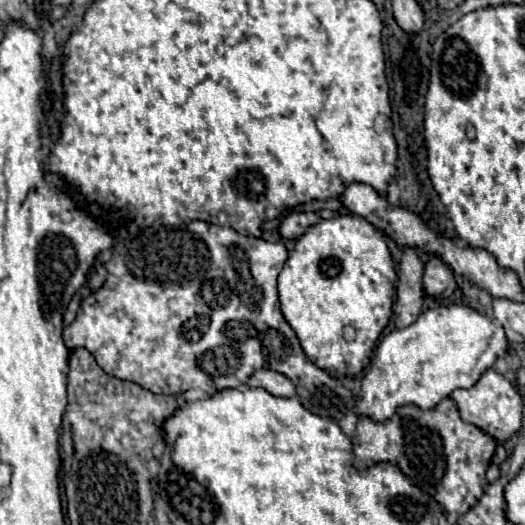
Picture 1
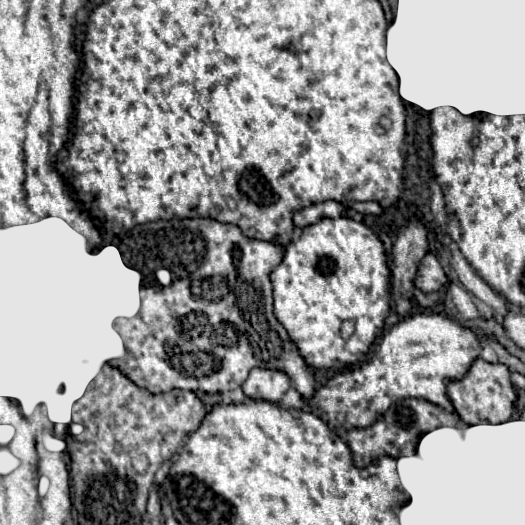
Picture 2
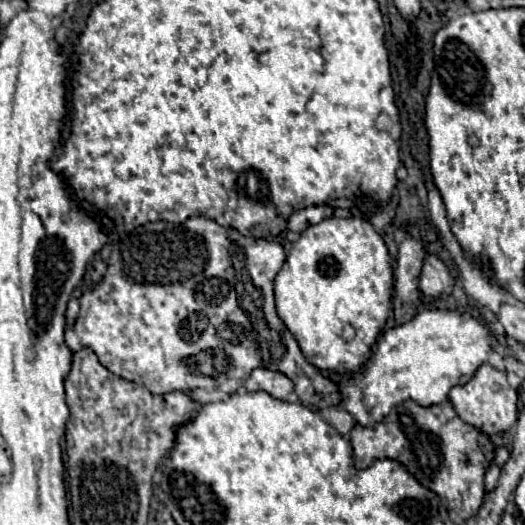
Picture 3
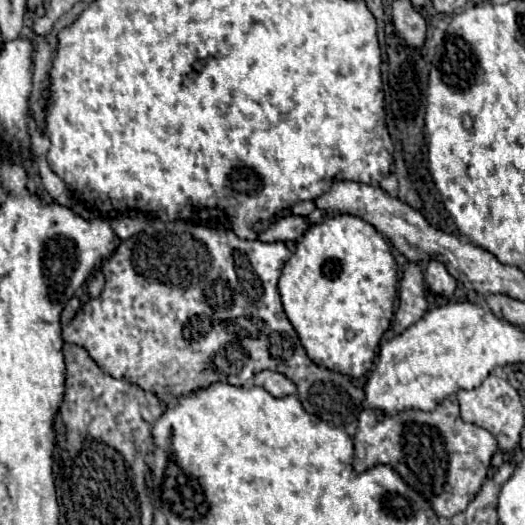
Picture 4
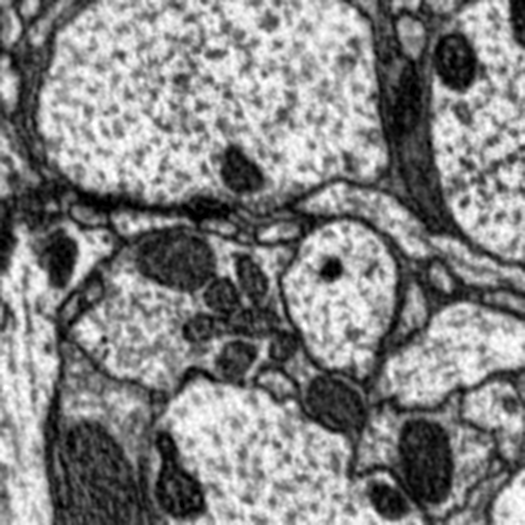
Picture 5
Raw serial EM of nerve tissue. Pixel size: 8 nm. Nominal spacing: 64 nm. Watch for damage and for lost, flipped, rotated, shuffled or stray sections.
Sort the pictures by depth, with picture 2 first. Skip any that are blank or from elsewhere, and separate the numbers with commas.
2, 3, 1, 4, 5

